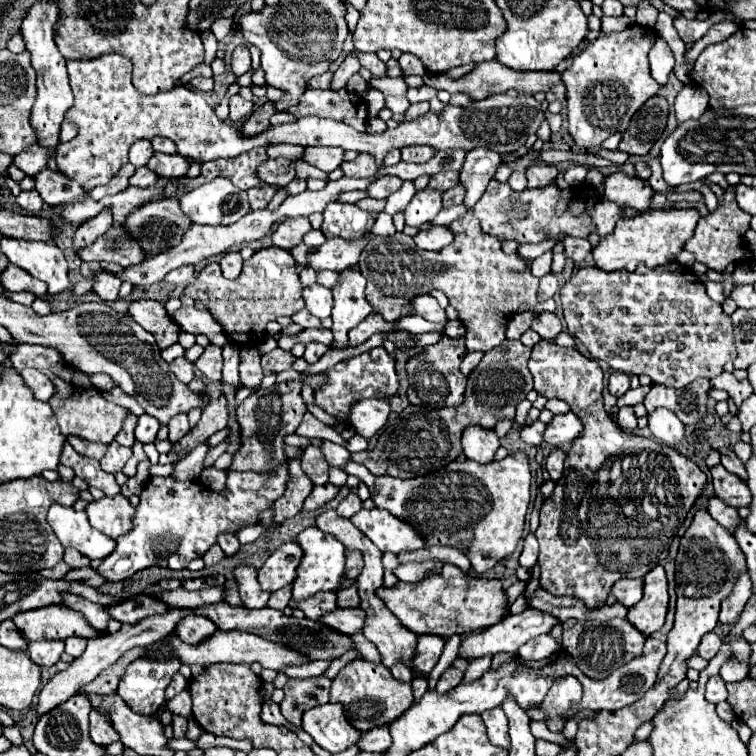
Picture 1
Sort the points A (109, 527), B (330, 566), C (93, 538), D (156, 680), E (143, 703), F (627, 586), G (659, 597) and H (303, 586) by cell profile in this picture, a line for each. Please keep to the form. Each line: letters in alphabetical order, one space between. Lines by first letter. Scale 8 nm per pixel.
A
B H
C
D E
F
G

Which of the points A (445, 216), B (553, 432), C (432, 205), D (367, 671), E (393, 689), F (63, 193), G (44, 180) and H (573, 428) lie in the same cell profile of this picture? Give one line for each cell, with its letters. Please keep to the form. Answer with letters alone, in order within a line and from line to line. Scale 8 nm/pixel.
A
B H
C
D E
F G

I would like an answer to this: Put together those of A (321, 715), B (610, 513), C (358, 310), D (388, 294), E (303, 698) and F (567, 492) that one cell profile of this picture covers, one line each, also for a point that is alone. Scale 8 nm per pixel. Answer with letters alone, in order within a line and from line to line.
A
B F
C
D
E

